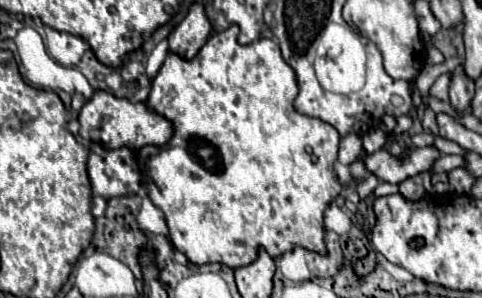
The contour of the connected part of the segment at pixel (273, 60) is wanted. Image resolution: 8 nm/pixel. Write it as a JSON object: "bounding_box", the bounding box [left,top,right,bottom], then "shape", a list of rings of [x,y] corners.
{"bounding_box":[138,26,342,268],"shape":[[[230,26],[224,32],[216,32],[214,36],[210,36],[208,42],[200,48],[200,52],[192,60],[184,60],[178,54],[170,52],[166,56],[162,68],[154,76],[154,80],[150,84],[150,94],[148,94],[146,104],[152,112],[158,112],[160,116],[164,116],[172,122],[174,134],[164,146],[144,146],[138,152],[140,158],[146,158],[148,176],[154,182],[154,184],[148,184],[148,196],[154,202],[154,206],[158,206],[164,212],[168,228],[170,228],[170,240],[172,240],[174,248],[184,252],[188,256],[188,260],[194,262],[194,264],[220,262],[220,264],[226,264],[230,268],[240,268],[240,266],[246,266],[246,264],[256,260],[258,246],[264,246],[266,252],[272,258],[276,258],[276,256],[280,256],[280,254],[284,254],[284,252],[288,252],[296,246],[304,246],[308,250],[316,250],[316,252],[324,254],[326,252],[324,222],[322,222],[324,210],[342,192],[342,184],[338,182],[338,178],[334,176],[334,170],[332,170],[332,164],[334,164],[336,154],[338,154],[340,134],[330,124],[322,122],[320,118],[304,116],[304,114],[294,110],[294,98],[298,94],[296,76],[294,76],[294,70],[282,58],[280,48],[274,40],[260,38],[260,40],[248,44],[248,46],[240,46],[236,42],[236,38],[238,38],[238,26]]]}

